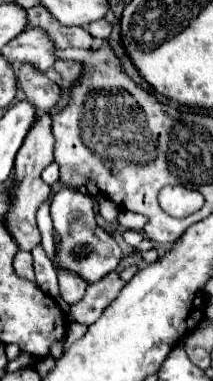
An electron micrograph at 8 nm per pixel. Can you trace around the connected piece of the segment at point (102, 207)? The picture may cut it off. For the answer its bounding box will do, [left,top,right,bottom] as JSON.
[94,193,120,223]

